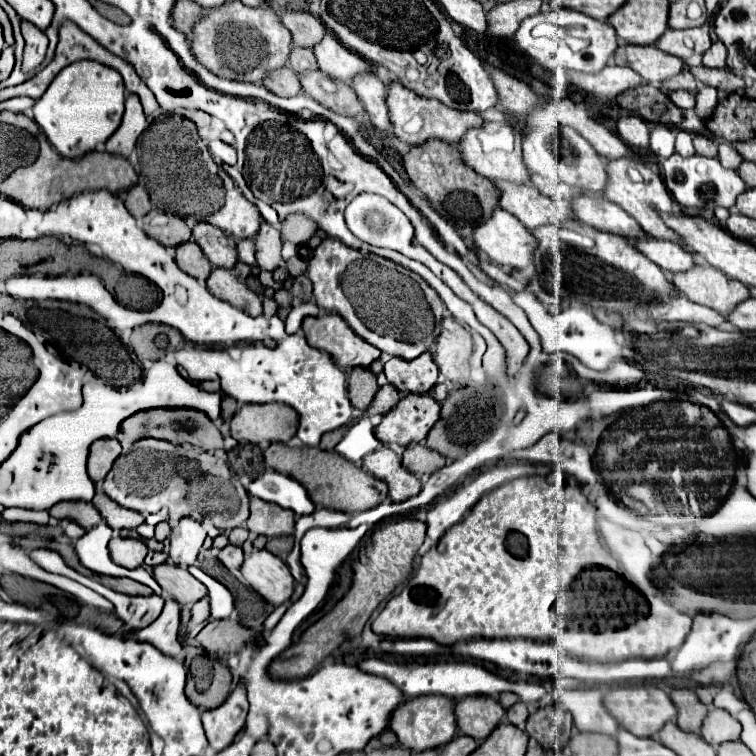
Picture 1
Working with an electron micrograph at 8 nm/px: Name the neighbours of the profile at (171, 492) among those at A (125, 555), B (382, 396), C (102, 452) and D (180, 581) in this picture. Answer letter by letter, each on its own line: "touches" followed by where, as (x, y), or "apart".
A: apart
B: apart
C: touches (111, 467)
D: apart

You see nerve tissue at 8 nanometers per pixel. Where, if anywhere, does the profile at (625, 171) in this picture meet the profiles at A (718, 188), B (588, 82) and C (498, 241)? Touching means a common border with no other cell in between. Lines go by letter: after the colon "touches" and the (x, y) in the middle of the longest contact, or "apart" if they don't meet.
A: touches (668, 189)
B: apart
C: apart

